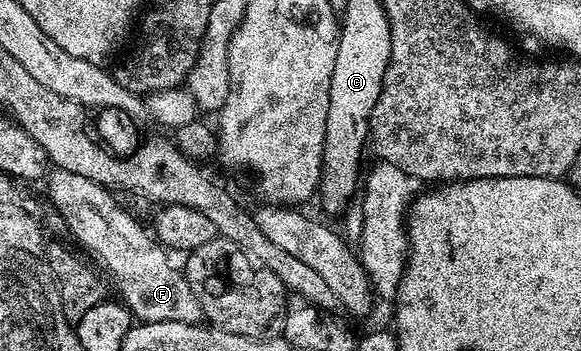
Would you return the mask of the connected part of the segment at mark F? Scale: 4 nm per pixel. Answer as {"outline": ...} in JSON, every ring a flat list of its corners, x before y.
{"outline":[[55,167,49,173,50,200,62,215,66,228,94,255,106,263,108,271,118,283,121,303,130,309,135,321,143,324,152,322,188,322,199,324,204,319,200,300,193,294,191,284,181,271,174,269,167,249,158,243,143,221,132,218,116,202,114,192,105,184,92,182,84,174]]}

